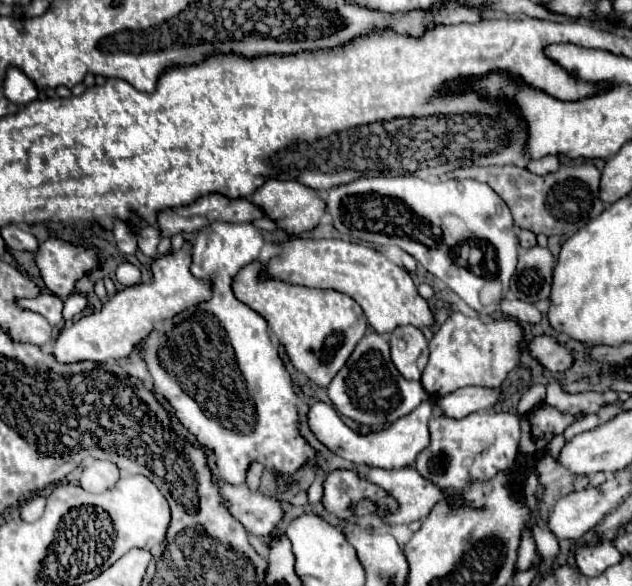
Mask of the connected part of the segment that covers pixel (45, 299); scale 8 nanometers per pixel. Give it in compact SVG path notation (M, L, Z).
M40 293L38 297L32 297L32 299L16 299L16 303L22 309L30 309L34 313L40 313L42 317L48 319L50 325L58 325L62 321L62 301L56 295Z

